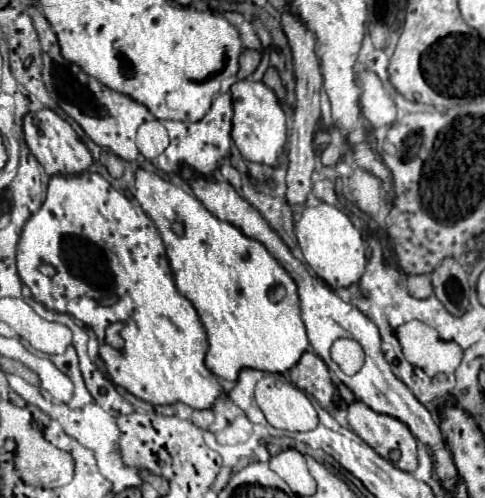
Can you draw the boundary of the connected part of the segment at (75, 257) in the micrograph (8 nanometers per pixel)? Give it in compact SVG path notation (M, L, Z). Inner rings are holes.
M86 171L82 175L56 175L50 179L44 205L22 229L16 261L22 283L30 287L38 303L50 311L74 317L96 333L100 357L106 361L112 381L134 397L152 405L186 403L198 411L212 409L218 397L226 397L218 377L204 363L208 351L206 331L192 303L176 289L158 229L138 205L118 193L98 173ZM44 261L58 269L56 277L46 277L36 269ZM112 323L124 323L120 331L124 339L122 349L114 349L104 341L104 331Z

